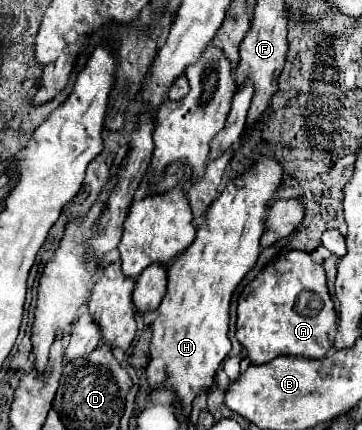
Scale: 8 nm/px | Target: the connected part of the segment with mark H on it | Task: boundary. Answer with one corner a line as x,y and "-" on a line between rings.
260,157
250,169
234,177
222,195
210,203
204,215
204,223
196,227
196,239
192,245
178,255
178,259
168,269
168,287
166,295
158,307
158,315
152,321
152,339
150,339
150,363
146,367
150,385
166,383
174,389
178,401
190,413
192,401
200,391
206,391
214,385
216,371
220,363
230,353
228,339
228,311
230,299
244,275
256,265
260,255
260,237
264,233
264,223
268,215
268,203
282,183
284,167
276,157

